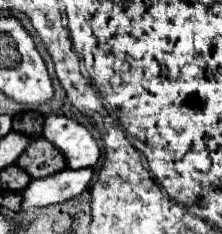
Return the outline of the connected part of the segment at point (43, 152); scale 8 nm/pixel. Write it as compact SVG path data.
M40 136L28 144L28 148L16 160L16 166L20 166L32 178L46 178L62 172L66 168L66 162L58 148Z

